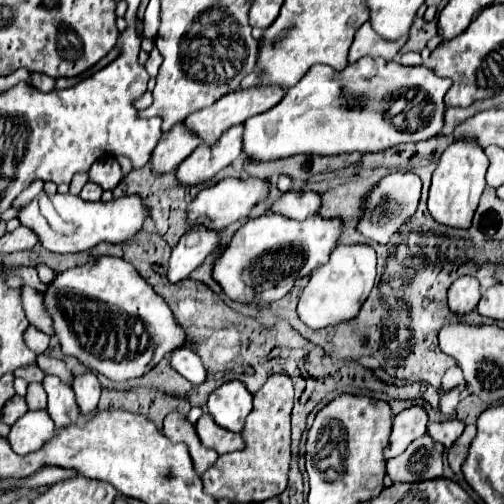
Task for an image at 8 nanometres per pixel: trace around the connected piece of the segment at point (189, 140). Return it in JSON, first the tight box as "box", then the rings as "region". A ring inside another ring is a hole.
{"box":[150,123,200,175],"region":[[[180,123],[162,135],[150,163],[158,175],[174,171],[198,145],[200,139],[196,139],[196,135],[192,135],[184,123]]]}

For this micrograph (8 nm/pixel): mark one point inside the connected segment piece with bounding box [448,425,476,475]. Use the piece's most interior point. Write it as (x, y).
(456, 457)

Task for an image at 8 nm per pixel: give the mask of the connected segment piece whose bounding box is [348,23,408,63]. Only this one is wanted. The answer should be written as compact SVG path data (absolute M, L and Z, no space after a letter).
M364 23L354 37L354 43L350 47L350 63L356 63L358 59L370 55L370 57L384 57L386 61L392 61L396 57L396 53L402 49L402 45L406 43L408 37L400 37L396 41L386 41L382 39L370 23Z

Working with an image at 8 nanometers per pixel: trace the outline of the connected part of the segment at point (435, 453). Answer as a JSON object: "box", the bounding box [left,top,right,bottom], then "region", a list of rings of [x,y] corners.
{"box":[388,435,444,483],"region":[[[428,435],[412,441],[408,449],[388,461],[388,475],[392,483],[416,483],[416,479],[442,477],[442,453],[444,447],[432,441]]]}

